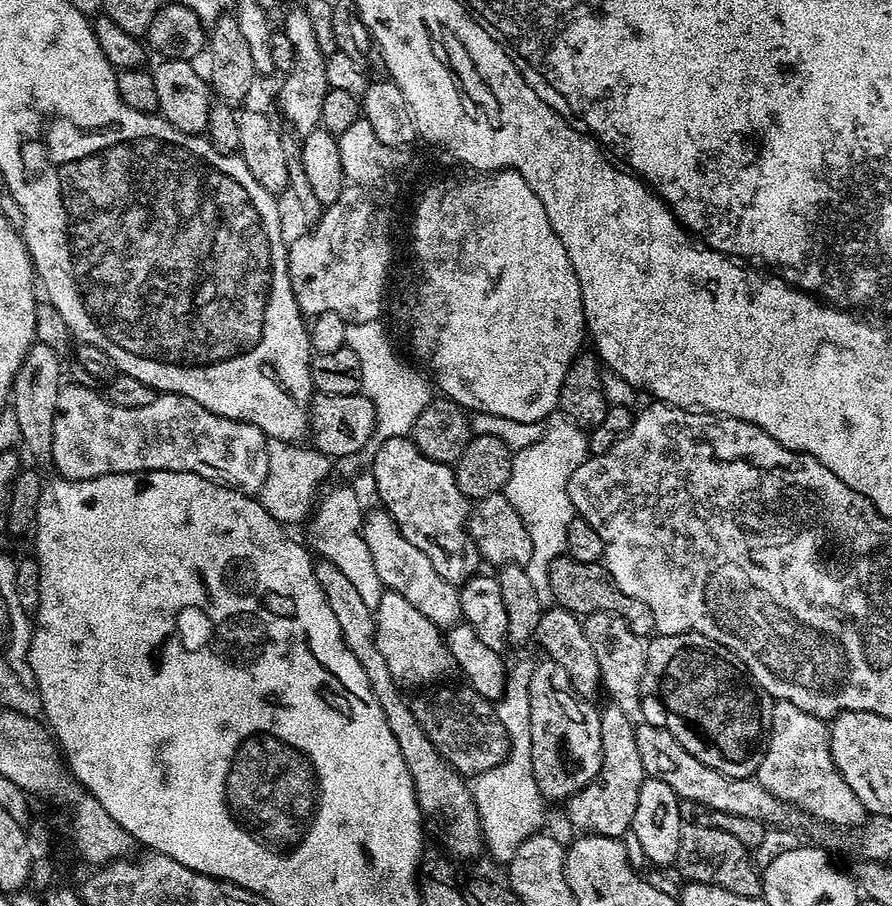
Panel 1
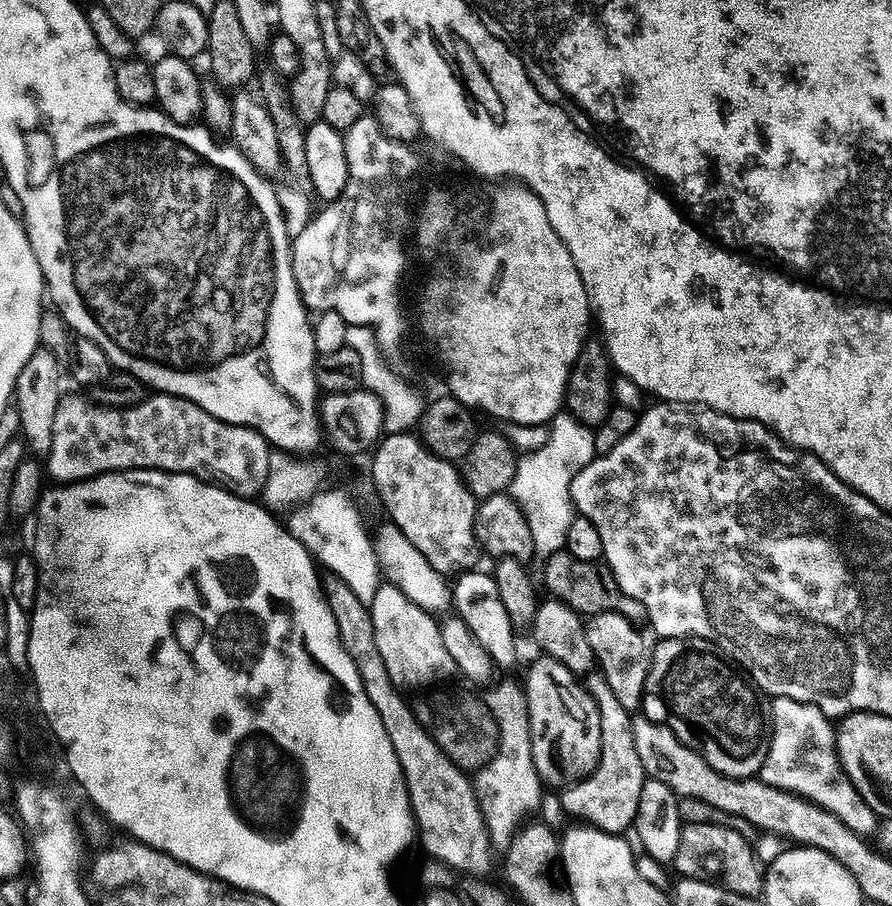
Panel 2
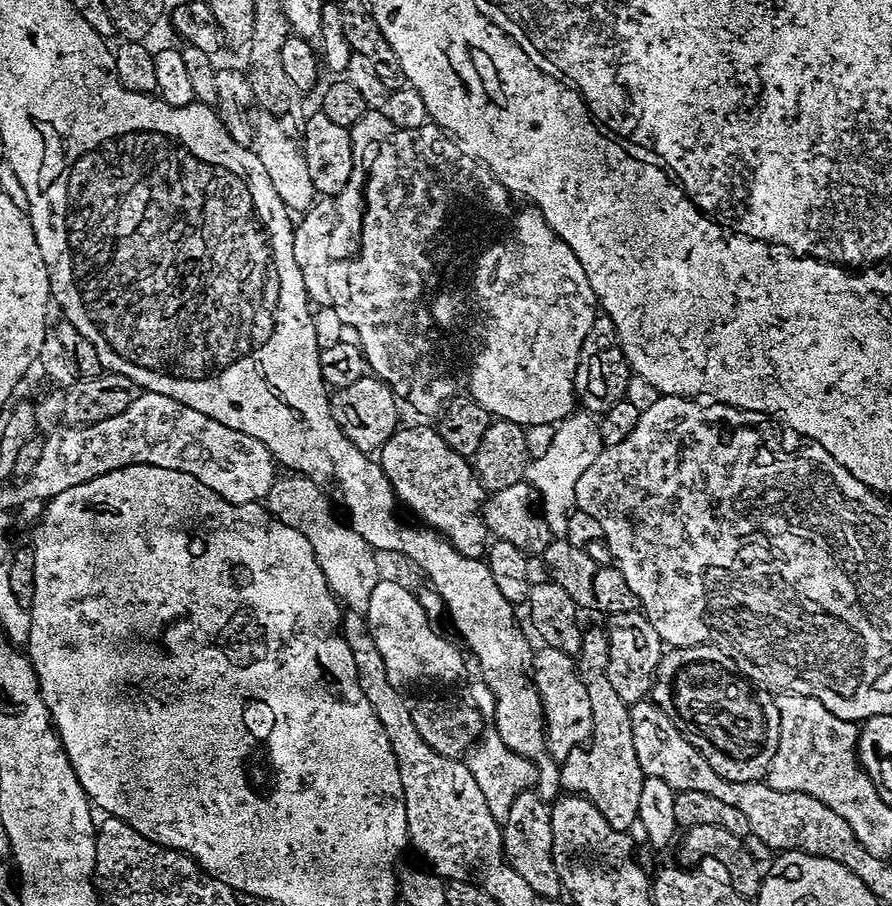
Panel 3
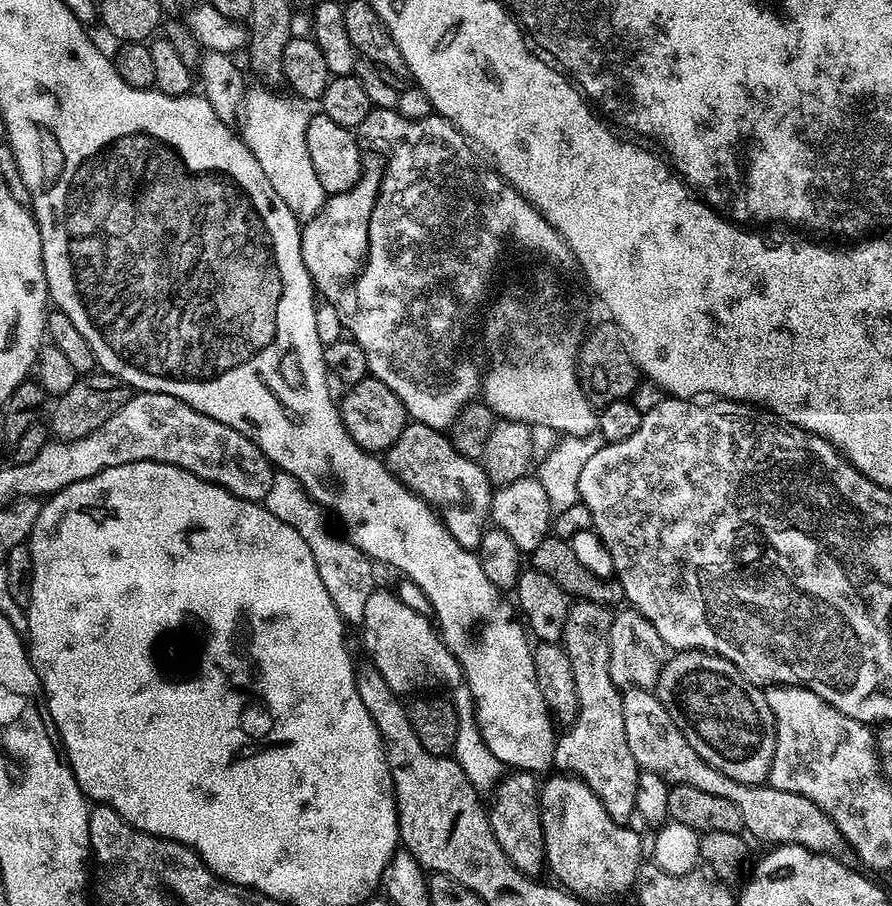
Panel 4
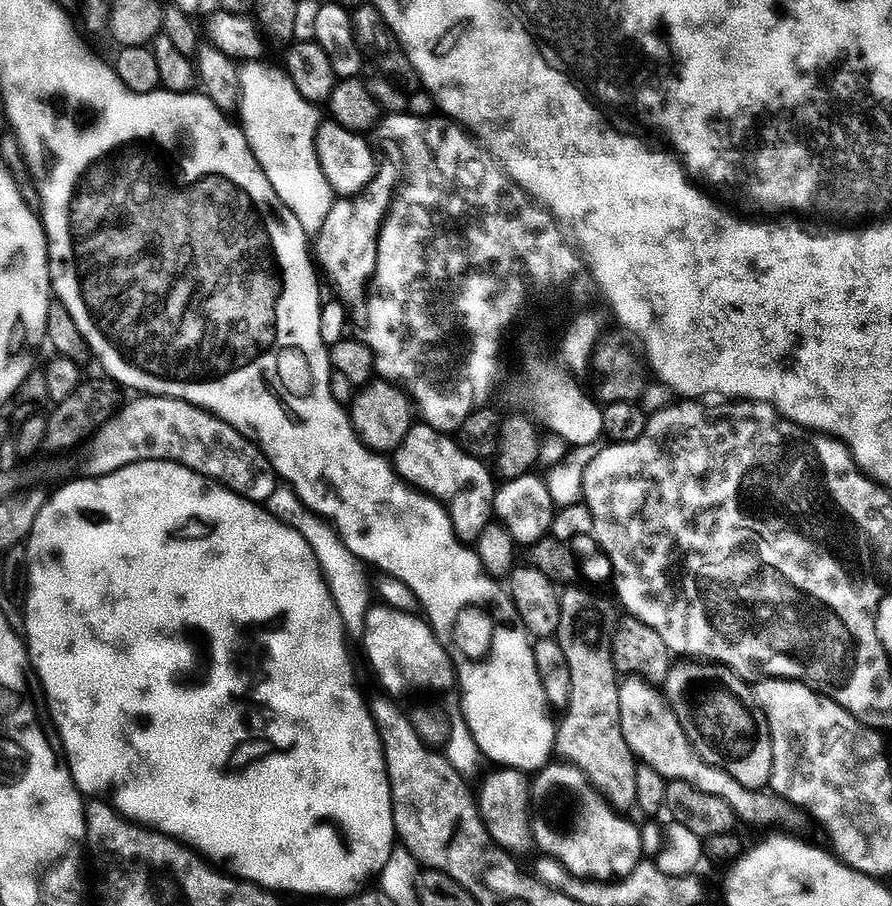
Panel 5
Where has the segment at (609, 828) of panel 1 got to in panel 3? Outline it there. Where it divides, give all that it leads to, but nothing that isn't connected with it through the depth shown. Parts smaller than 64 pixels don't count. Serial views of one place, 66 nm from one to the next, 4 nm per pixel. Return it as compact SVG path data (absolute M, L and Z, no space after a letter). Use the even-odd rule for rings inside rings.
M603 627L583 629L580 650L575 657L576 672L586 686L592 715L592 738L586 746L575 748L559 765L561 789L565 793L584 796L614 826L614 830L628 832L638 824L638 801L642 794L644 771L638 766L634 750L634 730L630 730L630 706L618 698L606 674L610 658L608 634Z

